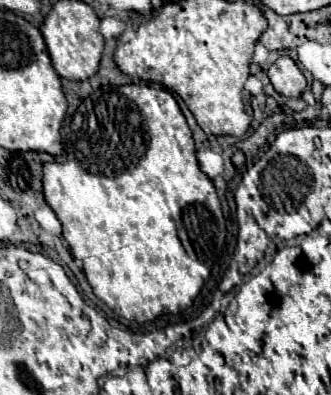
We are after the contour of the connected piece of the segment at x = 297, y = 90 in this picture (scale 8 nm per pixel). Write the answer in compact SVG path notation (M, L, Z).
M282 56L278 58L270 70L268 70L268 78L274 86L274 90L286 98L300 98L302 92L308 88L308 82L304 78L304 74L300 72L300 68L294 64L292 58Z

